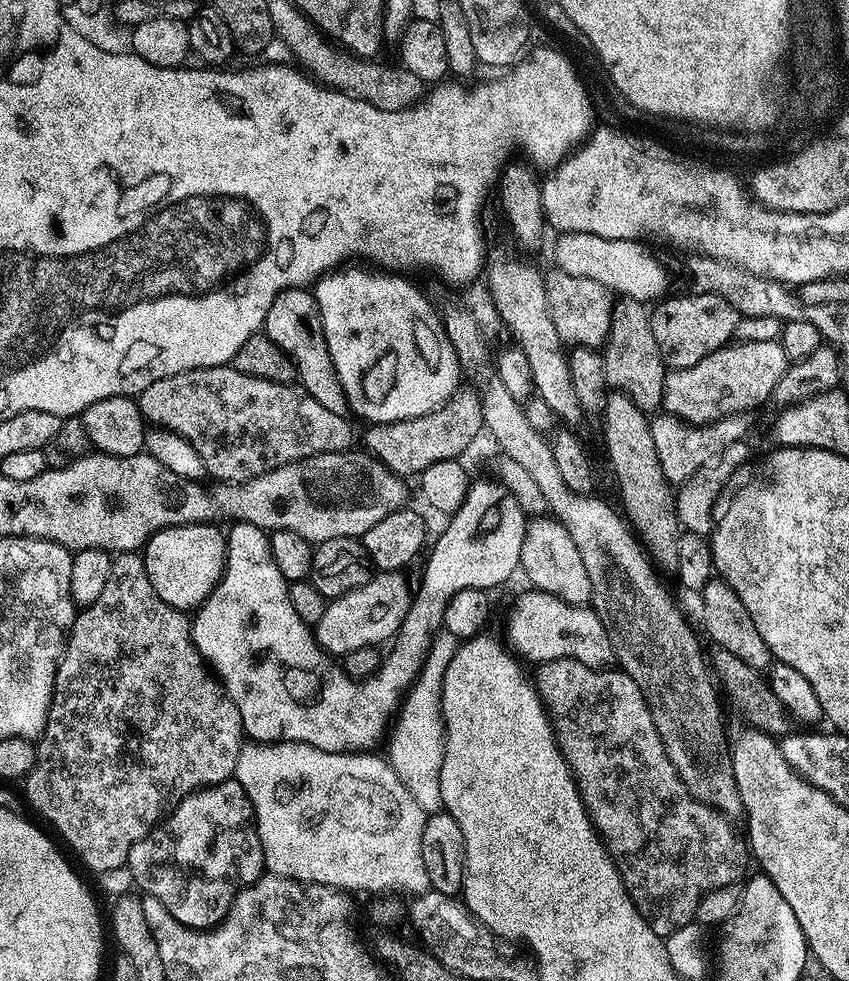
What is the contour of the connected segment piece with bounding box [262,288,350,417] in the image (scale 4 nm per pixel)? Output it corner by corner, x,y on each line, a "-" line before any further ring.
287,288
284,292
278,293
274,302
270,302
270,310
266,310
262,332
282,346
284,352
292,357
301,388
317,399
322,406
326,406
330,414
338,414
342,417
349,415
348,399
342,390
340,379
336,376
334,362
326,346
316,297
308,288

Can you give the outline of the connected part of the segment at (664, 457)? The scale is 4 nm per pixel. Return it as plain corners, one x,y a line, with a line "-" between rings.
739,412
712,420
709,424
689,424
677,416
653,415
650,423
654,434
654,450
658,450
658,462
662,462
662,474
666,474
668,483
673,486
686,483
702,466
706,466
706,462
722,454
722,450
741,443
752,428
752,418
752,412

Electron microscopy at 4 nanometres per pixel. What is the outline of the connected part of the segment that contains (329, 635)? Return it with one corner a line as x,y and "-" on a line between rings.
377,571
370,582
350,590
346,594
329,599
322,622
314,626
316,641
333,658
343,658
350,650
361,646
380,646
391,641
408,613
413,593
403,571

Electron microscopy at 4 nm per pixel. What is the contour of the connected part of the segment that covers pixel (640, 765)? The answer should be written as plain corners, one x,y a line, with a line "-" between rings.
551,660
545,664
539,665
535,669
536,678
534,677
534,689
539,697
540,704
543,705
544,712
547,713
548,720
552,723
552,731
556,733
556,743
560,747
560,753
568,763
568,769
572,772
573,779
576,780
576,789
580,792
580,798
584,803
584,809
588,812
589,819
592,820
592,826
596,829
596,835
603,841
605,848
608,849
608,855
616,861
616,869
620,872
622,882
634,902
634,906
642,914
644,921
658,934
661,938
667,938
674,934
682,926
693,923
698,902
702,902
705,892
718,890
727,884
737,883
747,866
750,864
750,852
746,847
745,841
740,840
732,833
732,828
727,824
725,817
711,808
708,804
703,804
696,800
688,793
682,778
674,770
674,766
668,760
666,750
662,746
662,738
654,726
654,718
642,698
642,690
627,674
617,670
612,666
603,668
591,668
577,660

